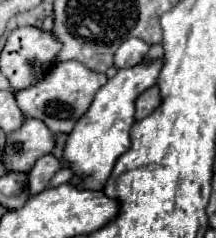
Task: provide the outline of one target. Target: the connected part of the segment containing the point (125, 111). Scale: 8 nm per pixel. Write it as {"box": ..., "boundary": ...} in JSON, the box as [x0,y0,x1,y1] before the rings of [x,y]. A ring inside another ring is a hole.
{"box":[65,58,163,190],"boundary":[[[163,58],[141,60],[139,64],[135,64],[131,68],[117,70],[117,74],[113,78],[109,78],[109,82],[105,86],[99,88],[91,108],[85,112],[83,118],[79,118],[79,122],[75,124],[75,128],[69,134],[67,144],[65,144],[65,160],[69,162],[69,166],[75,172],[73,182],[77,186],[91,188],[91,190],[101,190],[105,186],[115,162],[131,146],[129,132],[135,122],[135,118],[133,118],[135,100],[139,98],[139,94],[143,94],[143,90],[149,90],[151,86],[157,84],[161,68],[163,68]]]}

